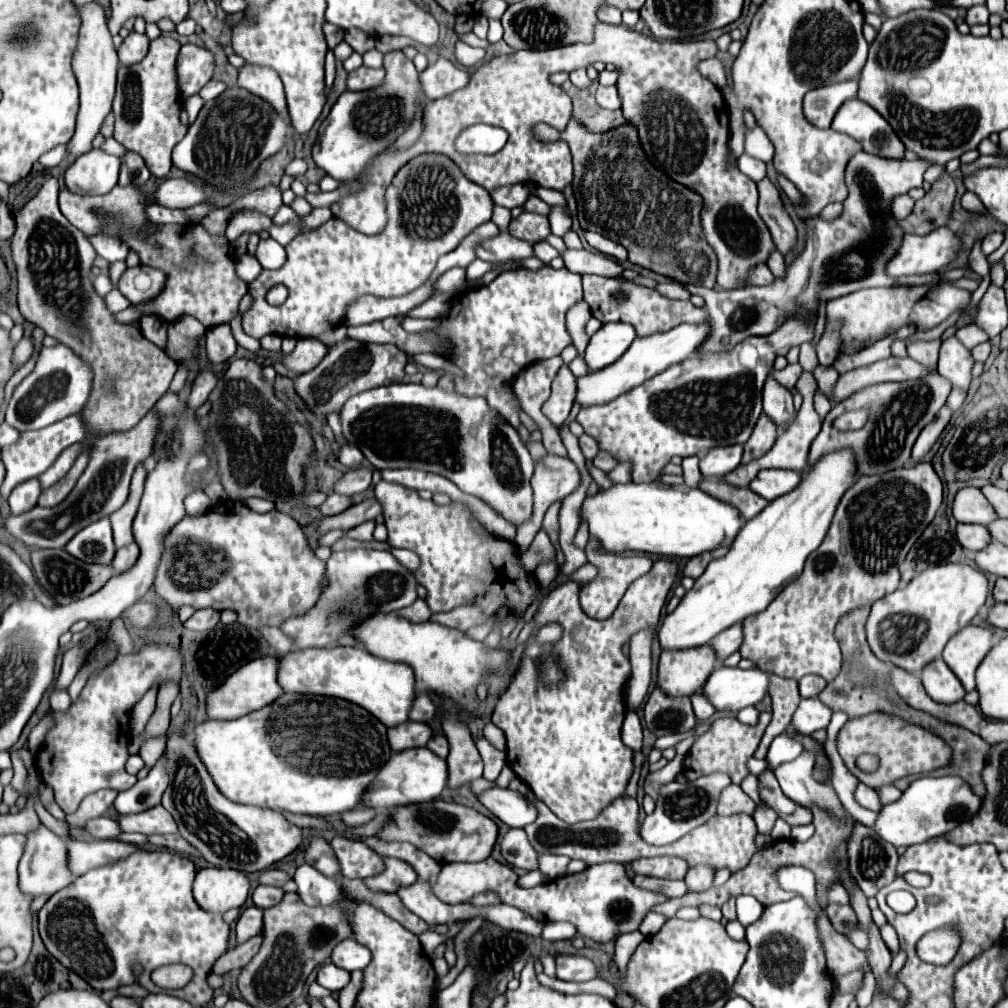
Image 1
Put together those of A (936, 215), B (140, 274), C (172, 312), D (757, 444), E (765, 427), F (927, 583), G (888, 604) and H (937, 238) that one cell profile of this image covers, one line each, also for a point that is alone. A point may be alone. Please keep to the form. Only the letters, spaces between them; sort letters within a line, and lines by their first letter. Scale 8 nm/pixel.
A
B
C
D E
F G
H

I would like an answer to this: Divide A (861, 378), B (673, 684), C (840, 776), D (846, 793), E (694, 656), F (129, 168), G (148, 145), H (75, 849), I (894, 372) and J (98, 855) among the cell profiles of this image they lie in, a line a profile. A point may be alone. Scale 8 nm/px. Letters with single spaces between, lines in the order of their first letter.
A I
B E
C D
F
G
H J

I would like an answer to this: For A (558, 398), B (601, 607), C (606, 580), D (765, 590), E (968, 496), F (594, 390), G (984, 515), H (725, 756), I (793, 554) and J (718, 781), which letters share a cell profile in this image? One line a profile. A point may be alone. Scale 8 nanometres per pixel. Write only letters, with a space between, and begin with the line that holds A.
A
B C
D I
E G
F
H
J

